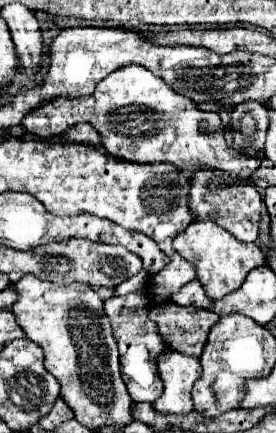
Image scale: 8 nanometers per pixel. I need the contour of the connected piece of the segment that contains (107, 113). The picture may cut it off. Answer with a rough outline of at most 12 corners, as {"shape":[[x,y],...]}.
{"shape":[[137,64],[91,96],[55,98],[21,126],[53,138],[83,120],[135,164],[259,166],[217,114]]}

